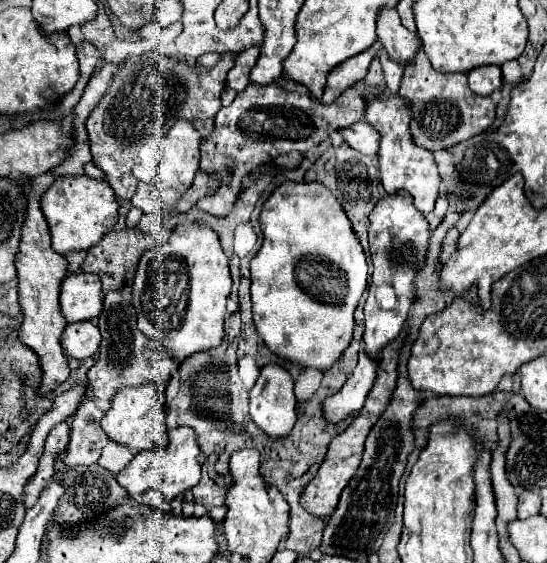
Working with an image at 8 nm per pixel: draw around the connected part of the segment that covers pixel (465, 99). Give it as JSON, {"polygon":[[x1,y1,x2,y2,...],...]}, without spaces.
{"polygon":[[419,51,413,63,405,67,399,95,411,107,409,129,415,145,431,149,431,153,439,149,449,149,459,141,467,141,469,137,485,131,495,119,495,103,491,101,491,97,471,93,467,85,467,75,463,73,435,71,423,51]]}

